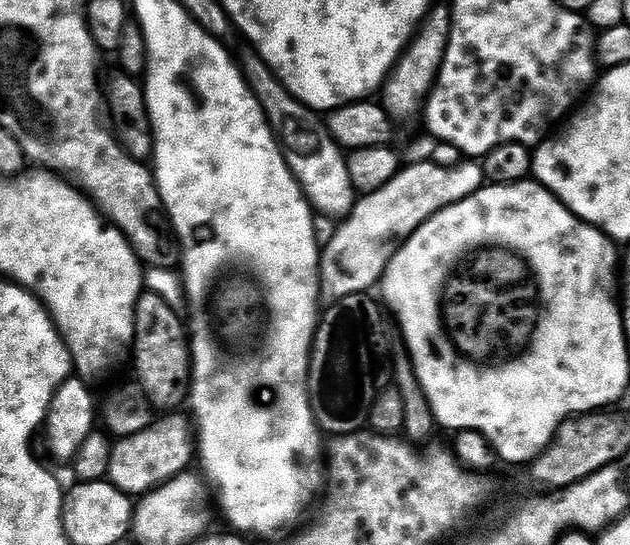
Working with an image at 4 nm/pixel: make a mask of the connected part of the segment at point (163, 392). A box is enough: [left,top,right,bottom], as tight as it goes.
[133,291,191,410]

